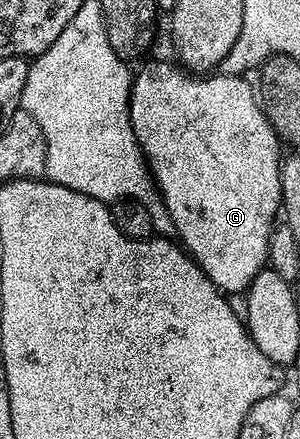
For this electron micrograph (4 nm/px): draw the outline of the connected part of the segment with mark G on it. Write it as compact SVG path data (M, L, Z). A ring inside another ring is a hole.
M156 61L149 69L137 72L132 78L132 90L130 91L130 123L134 135L140 144L140 152L146 158L146 164L152 174L156 188L160 190L160 198L164 200L168 208L170 219L174 223L179 240L183 248L187 250L193 261L200 266L202 272L220 288L221 293L231 295L243 294L254 278L260 274L261 269L268 265L268 240L272 230L278 221L278 214L282 209L282 191L280 190L280 153L281 138L275 127L268 121L268 116L260 108L257 94L244 82L240 75L193 75L191 72L182 71L179 64L171 65L168 61Z

